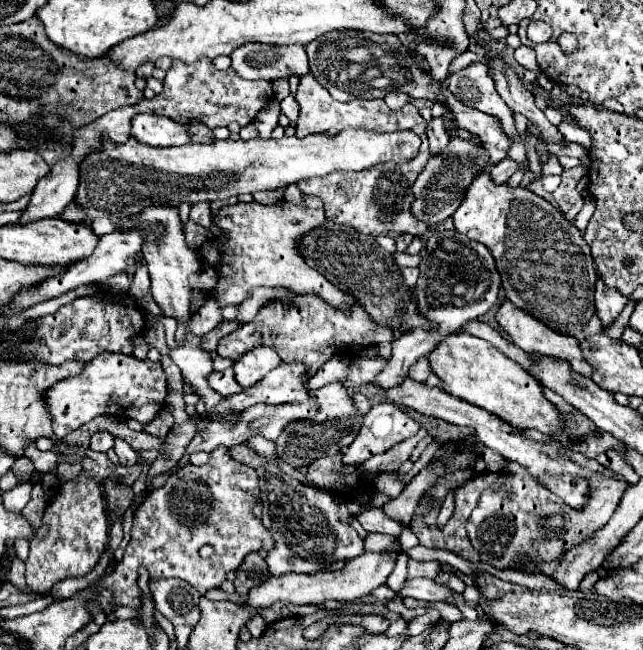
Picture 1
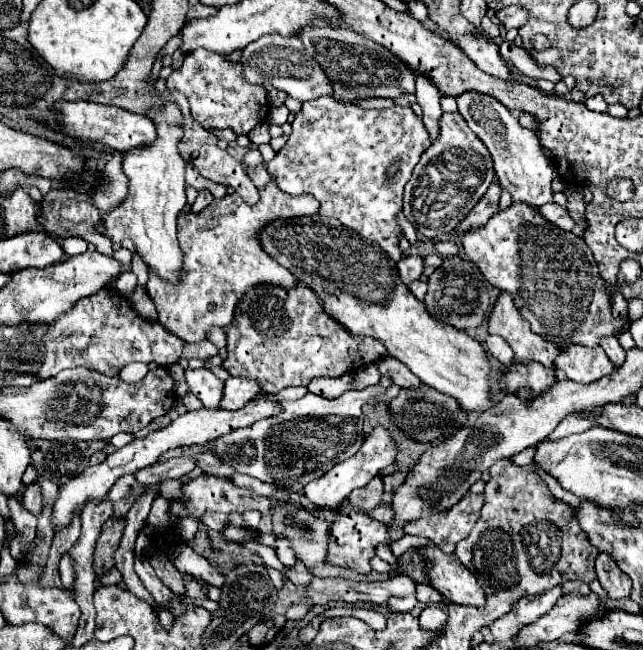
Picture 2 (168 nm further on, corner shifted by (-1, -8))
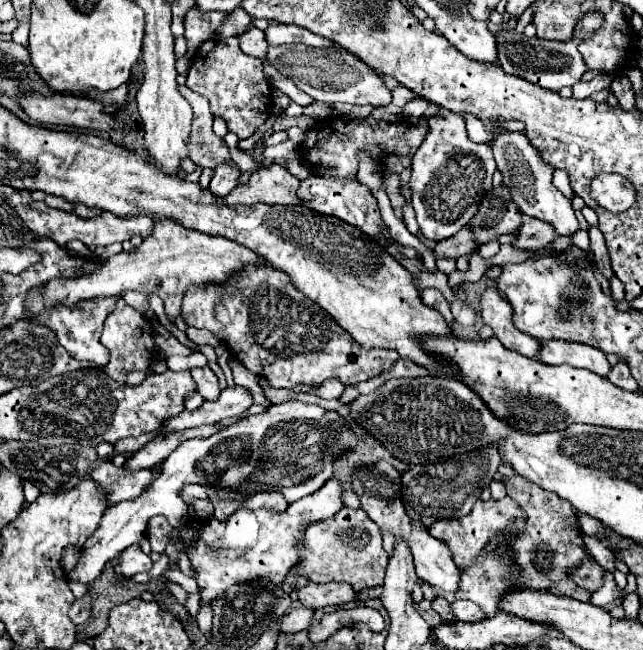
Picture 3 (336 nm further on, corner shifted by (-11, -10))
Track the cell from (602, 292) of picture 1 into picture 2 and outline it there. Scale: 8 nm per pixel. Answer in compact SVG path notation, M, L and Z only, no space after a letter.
M603 337L603 339L601 339L601 347L605 349L607 357L613 361L615 369L619 369L619 367L623 365L623 361L625 361L625 351L621 349L617 337Z

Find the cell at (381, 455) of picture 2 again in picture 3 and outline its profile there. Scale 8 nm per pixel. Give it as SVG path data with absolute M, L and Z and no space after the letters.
M329 479L319 491L315 491L311 495L305 495L303 499L299 499L295 503L289 503L289 507L283 515L271 515L269 511L263 511L263 509L251 511L247 507L241 507L227 521L217 521L215 517L211 517L209 521L203 521L201 527L199 527L199 539L187 551L187 557L191 559L195 571L199 573L197 583L201 587L201 601L209 603L211 599L223 595L223 591L227 591L233 583L251 581L251 579L259 579L259 577L271 579L275 585L281 585L287 571L295 563L299 563L299 549L303 545L303 535L305 535L307 525L335 515L341 507L345 507L345 503L343 503L343 485L337 479Z

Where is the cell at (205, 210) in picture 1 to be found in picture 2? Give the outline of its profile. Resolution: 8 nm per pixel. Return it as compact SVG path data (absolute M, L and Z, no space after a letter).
M203 189L203 191L199 191L199 195L197 195L197 199L195 199L195 203L191 205L191 211L193 213L199 213L199 211L203 211L209 203L213 201L213 195L207 191L207 189Z

